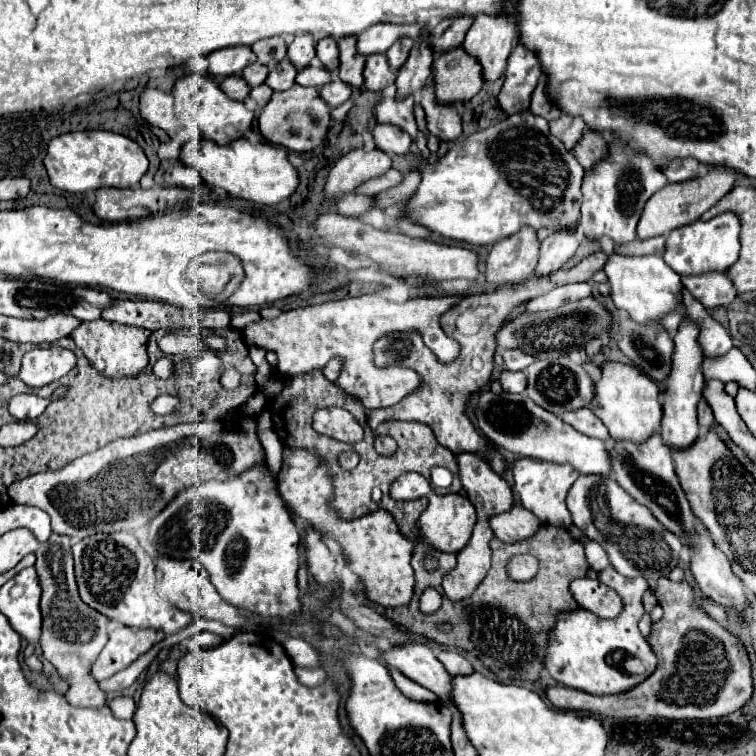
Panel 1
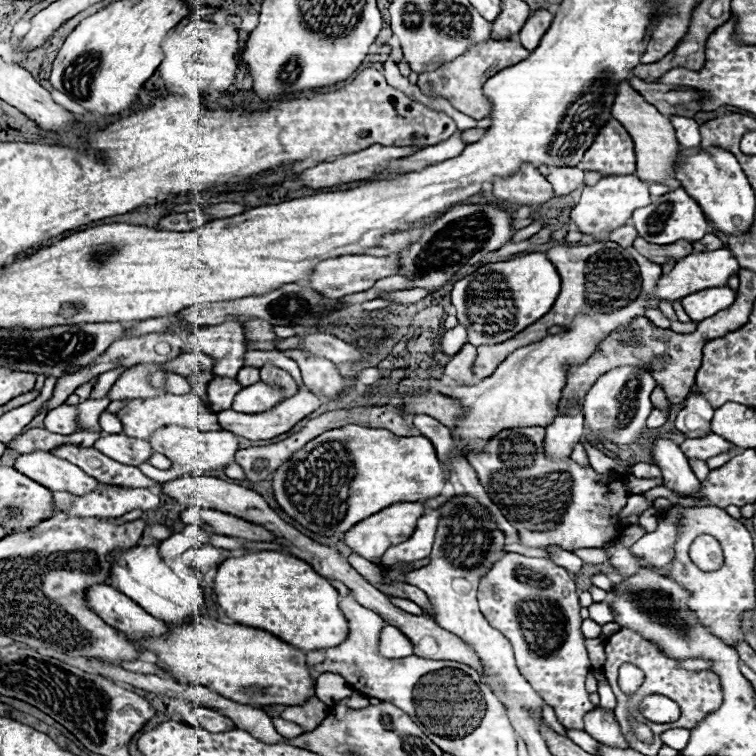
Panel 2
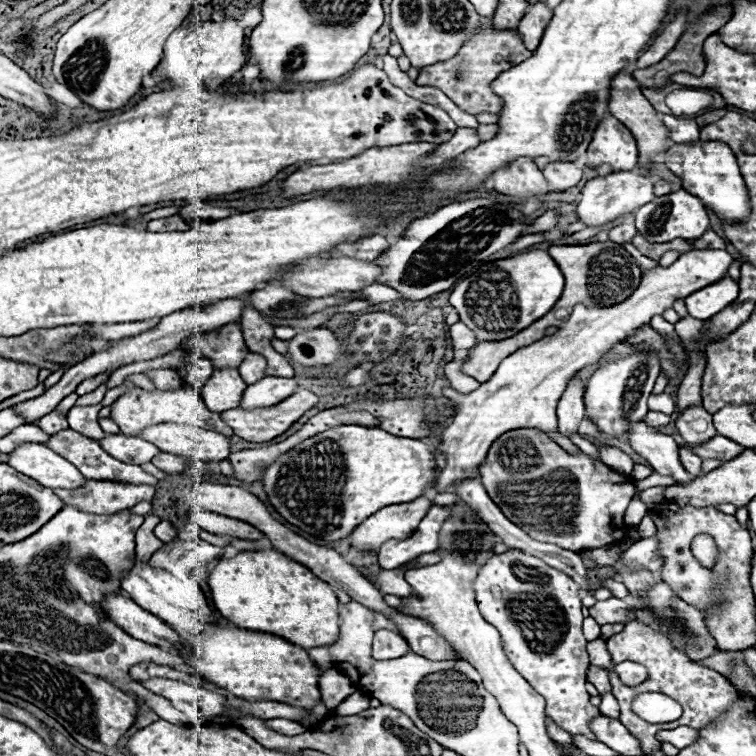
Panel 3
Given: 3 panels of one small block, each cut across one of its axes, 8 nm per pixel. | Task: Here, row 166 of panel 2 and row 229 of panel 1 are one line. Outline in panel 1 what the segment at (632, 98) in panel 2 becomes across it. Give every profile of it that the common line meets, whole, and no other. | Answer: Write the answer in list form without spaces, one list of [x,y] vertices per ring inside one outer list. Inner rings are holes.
[[[712,166],[706,176],[698,176],[696,180],[686,180],[682,184],[666,184],[662,190],[658,190],[644,206],[642,218],[638,222],[638,238],[646,240],[652,236],[668,234],[674,228],[686,226],[696,222],[708,208],[712,208],[716,202],[720,202],[726,192],[730,192],[740,178],[740,172],[724,166]]]

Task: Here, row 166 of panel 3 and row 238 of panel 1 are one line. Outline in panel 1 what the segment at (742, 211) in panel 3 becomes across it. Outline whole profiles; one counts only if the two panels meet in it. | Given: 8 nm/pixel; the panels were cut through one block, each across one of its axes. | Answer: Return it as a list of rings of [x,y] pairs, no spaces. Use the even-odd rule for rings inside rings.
[[[724,212],[706,222],[696,220],[694,224],[676,228],[668,236],[662,257],[664,262],[678,274],[700,274],[706,270],[716,270],[724,274],[730,268],[730,264],[738,260],[738,252],[740,252],[738,234],[740,234],[740,220],[734,212]]]

